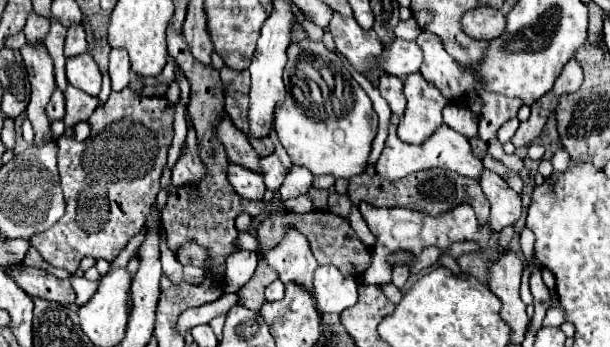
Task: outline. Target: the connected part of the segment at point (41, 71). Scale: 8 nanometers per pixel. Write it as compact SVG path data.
M26 42L22 48L20 48L20 54L24 58L24 64L28 68L28 80L30 80L30 86L32 86L32 98L30 98L30 104L28 104L28 120L32 122L34 126L34 142L42 142L42 138L50 136L52 138L52 132L50 132L50 122L46 118L46 104L52 96L52 92L56 90L56 82L54 82L54 62L46 50L46 46L42 44L30 44Z

